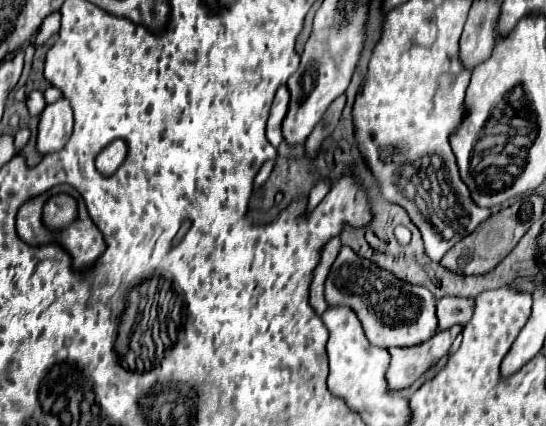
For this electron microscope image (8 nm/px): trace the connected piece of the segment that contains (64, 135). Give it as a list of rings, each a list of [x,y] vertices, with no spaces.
[[[60,99],[54,105],[48,105],[40,115],[36,151],[42,155],[60,151],[72,135],[72,123],[74,117],[68,99]]]

